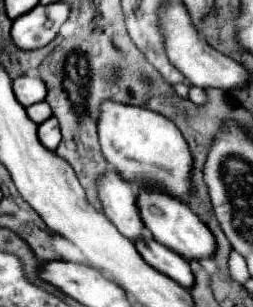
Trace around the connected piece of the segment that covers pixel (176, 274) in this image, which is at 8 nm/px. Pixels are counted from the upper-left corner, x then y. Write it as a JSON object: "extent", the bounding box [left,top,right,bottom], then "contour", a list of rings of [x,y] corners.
{"extent":[136,237,194,289],"contour":[[[148,237],[142,239],[140,243],[136,243],[136,247],[138,247],[140,255],[144,257],[144,261],[148,261],[148,265],[152,265],[160,273],[168,275],[170,279],[174,279],[176,283],[180,283],[186,289],[194,287],[194,275],[192,275],[192,269],[186,259],[182,259],[174,251],[168,251],[168,247],[164,247],[156,239],[148,239]]]}

